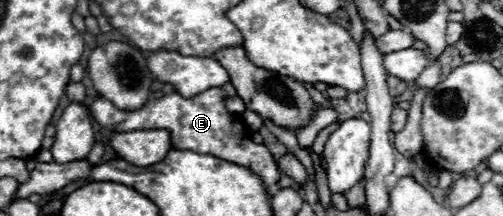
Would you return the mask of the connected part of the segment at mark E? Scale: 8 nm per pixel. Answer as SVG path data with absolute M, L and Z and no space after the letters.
M212 87L190 99L174 91L170 95L150 99L142 109L122 111L122 109L116 109L108 99L96 97L88 105L88 111L102 127L110 131L126 133L126 131L136 131L136 129L168 129L172 133L174 149L190 149L196 153L208 153L224 161L250 167L254 173L262 177L266 189L270 189L270 185L276 185L280 177L280 173L276 171L278 169L276 161L272 159L268 147L262 143L254 143L251 132L245 124L238 117L228 113L224 99L226 99L226 93L222 87Z

